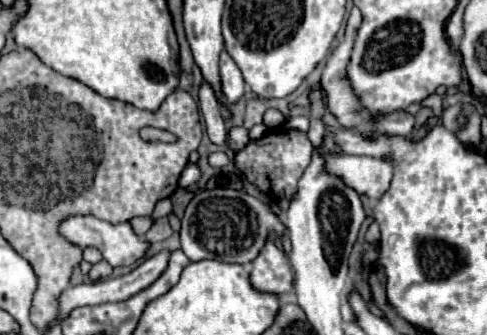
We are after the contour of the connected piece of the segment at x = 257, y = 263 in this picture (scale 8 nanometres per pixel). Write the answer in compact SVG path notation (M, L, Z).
M267 240L259 256L251 262L249 272L251 286L259 292L283 296L293 292L295 274L291 270L287 254L275 246L273 240Z

